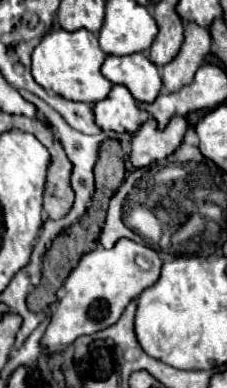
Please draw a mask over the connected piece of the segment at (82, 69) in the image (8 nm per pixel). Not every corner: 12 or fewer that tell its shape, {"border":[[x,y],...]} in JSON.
{"border":[[87,29],[51,31],[33,51],[35,81],[97,103],[113,87]]}

